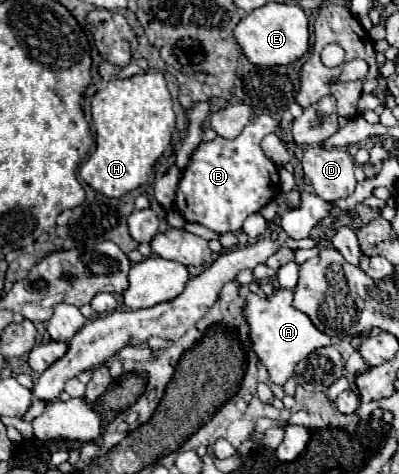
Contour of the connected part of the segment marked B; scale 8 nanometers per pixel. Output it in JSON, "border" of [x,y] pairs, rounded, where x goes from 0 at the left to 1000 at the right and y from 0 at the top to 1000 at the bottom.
{"border":[[[654,241],[654,245],[639,245],[589,295],[564,295],[544,287],[534,300],[504,300],[499,312],[484,321],[474,350],[459,359],[459,376],[449,384],[449,401],[439,418],[439,439],[459,451],[459,460],[469,468],[509,473],[549,494],[599,489],[609,477],[609,464],[624,451],[639,451],[664,430],[674,430],[699,405],[699,363],[694,363],[694,350],[659,325],[654,295],[689,274],[694,274],[694,257],[674,241]]]}

